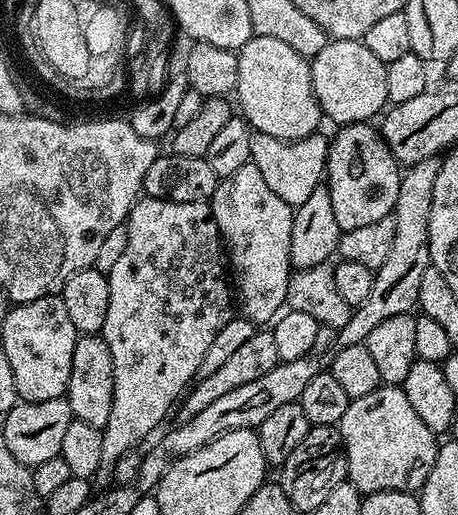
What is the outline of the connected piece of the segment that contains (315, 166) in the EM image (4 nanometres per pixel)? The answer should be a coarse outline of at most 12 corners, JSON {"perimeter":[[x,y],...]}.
{"perimeter":[[253,131],[250,163],[298,206],[328,171],[323,131],[301,140]]}

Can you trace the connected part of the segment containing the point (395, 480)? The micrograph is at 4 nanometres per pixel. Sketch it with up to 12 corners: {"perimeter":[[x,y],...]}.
{"perimeter":[[403,387],[348,401],[347,483],[419,493],[438,436]]}

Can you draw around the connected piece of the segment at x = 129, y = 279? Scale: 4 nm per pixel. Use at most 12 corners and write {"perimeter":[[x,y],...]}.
{"perimeter":[[144,196],[106,273],[101,469],[196,380],[234,288],[211,203]]}

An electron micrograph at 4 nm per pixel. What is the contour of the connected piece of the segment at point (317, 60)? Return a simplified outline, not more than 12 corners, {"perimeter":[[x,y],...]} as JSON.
{"perimeter":[[363,40],[311,57],[320,111],[363,124],[388,104],[388,66]]}

